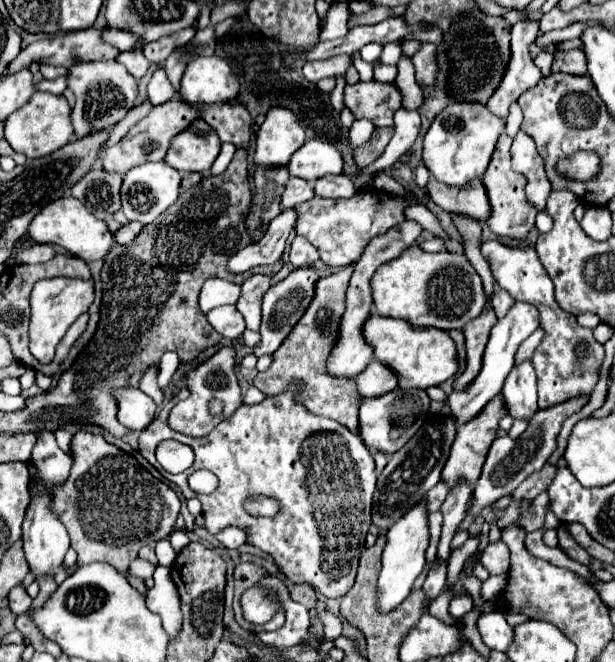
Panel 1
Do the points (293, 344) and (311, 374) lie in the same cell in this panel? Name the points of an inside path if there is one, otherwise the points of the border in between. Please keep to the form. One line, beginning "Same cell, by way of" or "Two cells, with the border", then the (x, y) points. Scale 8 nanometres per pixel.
Same cell, by way of (305, 355)

